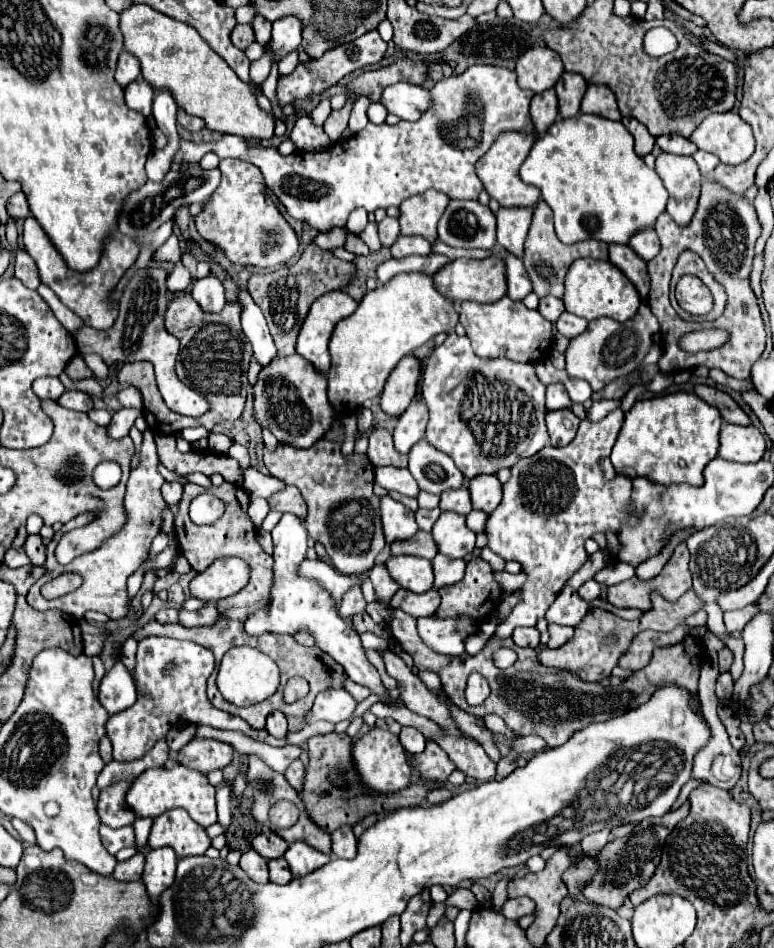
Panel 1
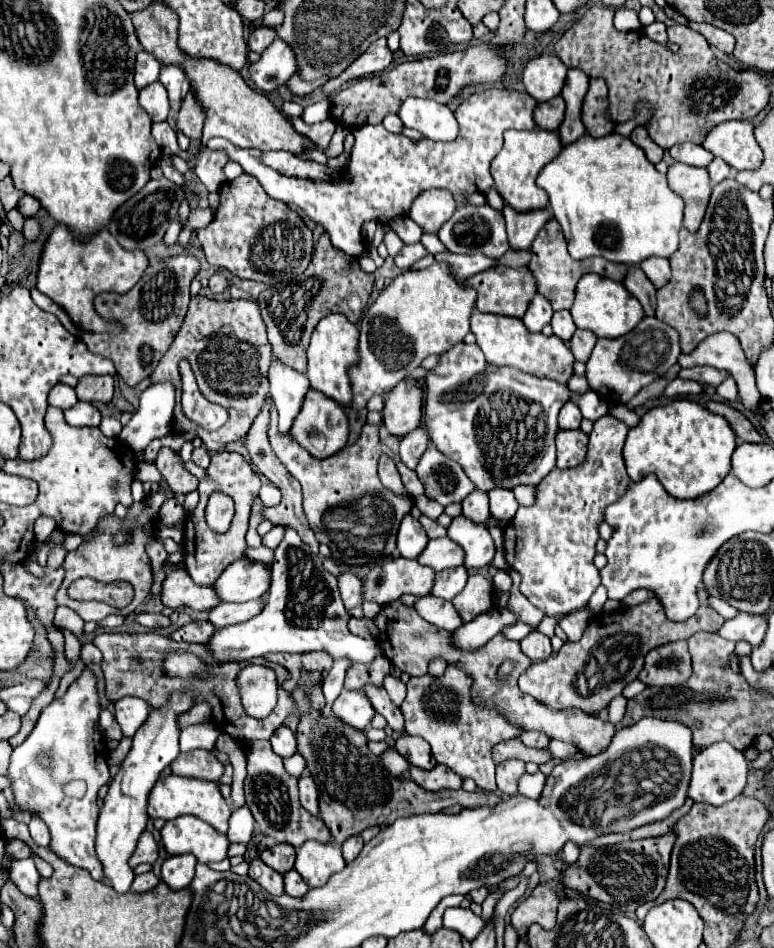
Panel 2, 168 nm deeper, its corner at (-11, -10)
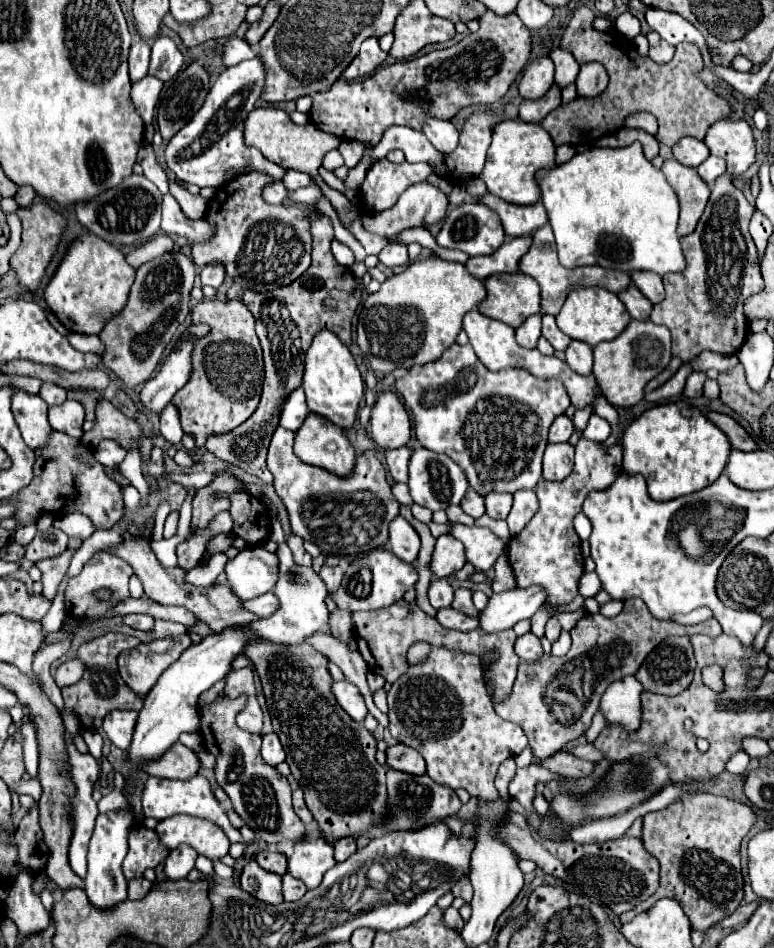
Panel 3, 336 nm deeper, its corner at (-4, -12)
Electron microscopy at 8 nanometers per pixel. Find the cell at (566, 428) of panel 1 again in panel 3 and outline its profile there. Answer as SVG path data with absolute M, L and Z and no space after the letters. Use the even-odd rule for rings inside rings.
M570 443L548 445L542 459L542 477L546 481L562 481L574 467L574 447Z

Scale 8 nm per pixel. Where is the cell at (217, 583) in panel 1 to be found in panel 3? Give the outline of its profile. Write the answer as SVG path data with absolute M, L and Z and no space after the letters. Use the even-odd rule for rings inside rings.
M246 547L226 563L228 585L242 599L254 599L272 591L278 581L278 555L260 547Z

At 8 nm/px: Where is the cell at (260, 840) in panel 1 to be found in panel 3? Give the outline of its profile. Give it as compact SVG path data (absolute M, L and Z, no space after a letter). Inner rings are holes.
M262 851L256 855L256 861L262 869L276 873L276 875L284 875L286 873L286 857L282 853L272 853L272 851Z

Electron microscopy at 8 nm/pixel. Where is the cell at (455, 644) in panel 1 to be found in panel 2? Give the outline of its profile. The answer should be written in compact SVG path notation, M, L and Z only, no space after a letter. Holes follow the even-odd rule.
M497 607L487 613L477 615L473 621L463 623L459 629L451 633L451 645L461 651L475 651L483 647L491 637L495 637L505 625L515 623L517 617L505 609Z

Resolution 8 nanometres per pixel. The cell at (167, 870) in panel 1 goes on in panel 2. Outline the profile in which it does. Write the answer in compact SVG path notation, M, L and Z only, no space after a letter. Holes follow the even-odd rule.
M177 855L169 857L161 867L161 881L167 883L169 889L185 889L191 883L191 877L195 873L195 857L193 855Z

